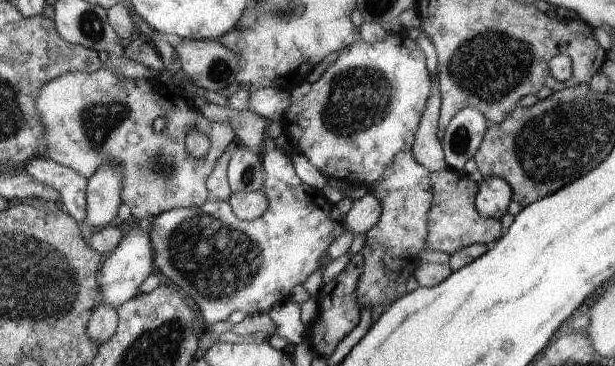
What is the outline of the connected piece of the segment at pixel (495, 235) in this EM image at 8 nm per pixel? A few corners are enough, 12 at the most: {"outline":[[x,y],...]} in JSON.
{"outline":[[462,172],[436,186],[426,248],[452,255],[502,238],[502,222],[475,208],[478,186]]}

